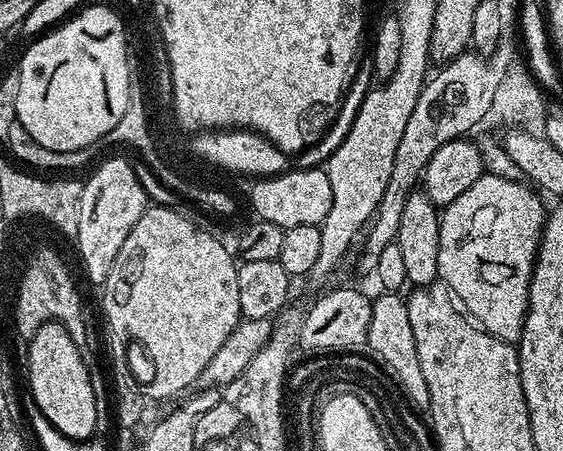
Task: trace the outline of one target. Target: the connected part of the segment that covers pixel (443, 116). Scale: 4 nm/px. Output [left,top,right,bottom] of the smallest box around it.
[358,51,508,274]

